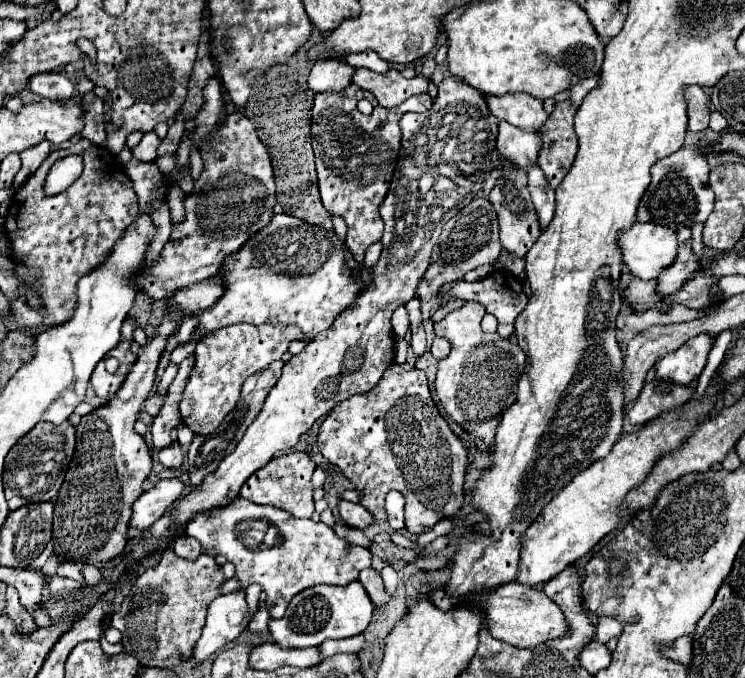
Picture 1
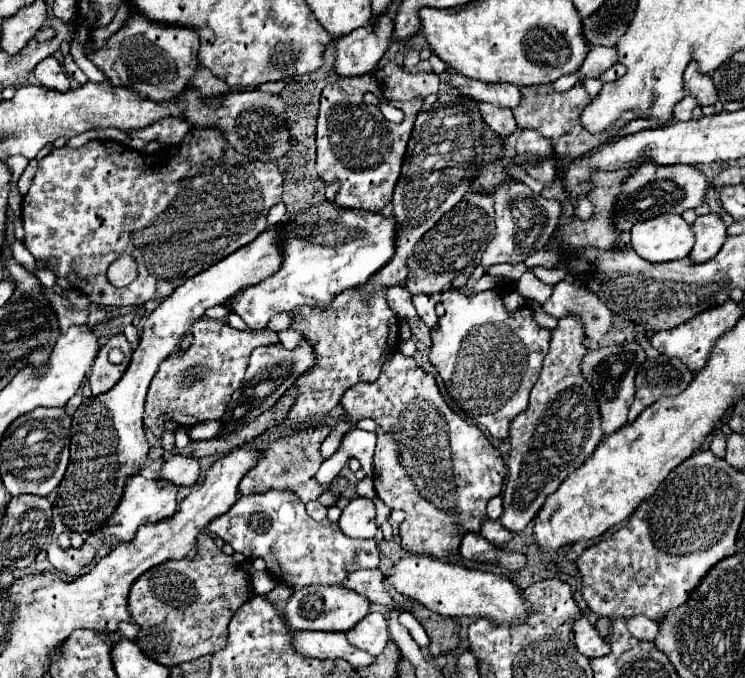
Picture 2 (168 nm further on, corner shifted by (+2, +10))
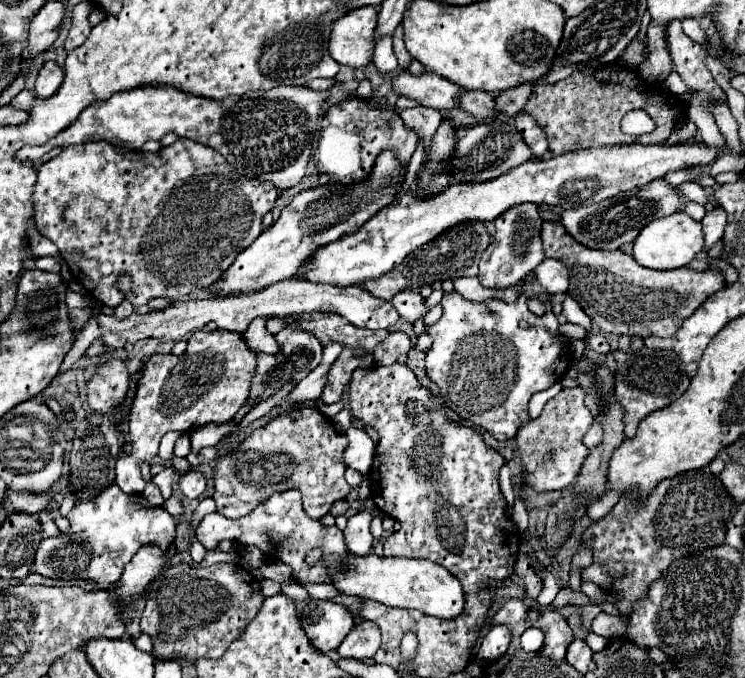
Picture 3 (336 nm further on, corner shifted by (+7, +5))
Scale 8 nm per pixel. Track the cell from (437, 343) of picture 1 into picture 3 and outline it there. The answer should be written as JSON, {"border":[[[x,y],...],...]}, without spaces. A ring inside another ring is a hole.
{"border":[[[412,288],[398,292],[390,302],[398,310],[398,314],[408,322],[416,322],[418,318],[422,318],[426,314],[424,298],[418,292],[414,292]]]}

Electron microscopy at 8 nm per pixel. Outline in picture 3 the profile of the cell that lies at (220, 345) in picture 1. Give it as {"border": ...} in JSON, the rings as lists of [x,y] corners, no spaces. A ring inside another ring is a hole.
{"border":[[[196,330],[188,338],[188,352],[182,356],[150,356],[136,380],[136,392],[128,412],[132,452],[116,462],[116,484],[128,494],[142,494],[146,482],[140,476],[140,462],[158,454],[162,436],[170,430],[190,432],[206,424],[230,422],[250,396],[250,384],[256,370],[256,354],[244,338],[234,332]]]}

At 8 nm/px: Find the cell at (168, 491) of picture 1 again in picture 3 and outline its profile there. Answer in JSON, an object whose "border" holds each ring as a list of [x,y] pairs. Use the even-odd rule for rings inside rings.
{"border":[[[116,484],[96,498],[78,502],[66,518],[70,530],[40,542],[32,572],[58,580],[92,580],[98,586],[102,584],[102,590],[118,584],[124,566],[142,546],[156,544],[166,550],[176,536],[176,522],[162,506],[150,506],[140,494],[124,494]]]}

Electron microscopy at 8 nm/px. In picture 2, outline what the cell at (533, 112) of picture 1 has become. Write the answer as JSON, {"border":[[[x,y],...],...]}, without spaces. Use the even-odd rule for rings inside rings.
{"border":[[[459,73],[451,75],[451,87],[455,87],[459,93],[463,93],[463,95],[475,99],[475,101],[499,105],[503,109],[515,109],[523,99],[517,85],[511,85],[511,83],[483,83],[483,81],[463,77]]]}

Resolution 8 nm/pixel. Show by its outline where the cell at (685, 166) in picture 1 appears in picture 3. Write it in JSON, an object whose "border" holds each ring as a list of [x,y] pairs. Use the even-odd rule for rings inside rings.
{"border":[[[662,178],[658,182],[648,182],[642,190],[630,190],[630,194],[618,194],[618,198],[608,198],[598,206],[582,206],[576,210],[562,212],[562,224],[570,236],[574,236],[580,244],[598,250],[618,250],[626,242],[634,242],[640,230],[658,218],[674,214],[680,210],[680,196],[674,188],[670,188]]]}

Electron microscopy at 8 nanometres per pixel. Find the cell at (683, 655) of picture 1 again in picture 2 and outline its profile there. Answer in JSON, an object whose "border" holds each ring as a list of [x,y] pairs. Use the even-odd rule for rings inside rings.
{"border":[[[643,615],[631,617],[627,627],[631,629],[631,635],[641,639],[641,641],[655,641],[657,635],[659,635],[659,623],[651,621],[651,619],[643,617]]]}

